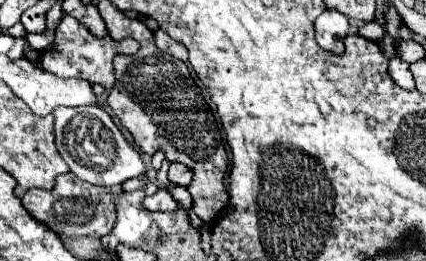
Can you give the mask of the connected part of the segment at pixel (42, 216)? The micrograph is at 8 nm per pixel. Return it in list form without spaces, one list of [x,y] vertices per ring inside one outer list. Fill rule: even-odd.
[[[65,173],[57,177],[57,183],[51,191],[31,189],[23,195],[23,207],[37,219],[47,225],[61,237],[95,237],[101,239],[115,225],[115,201],[123,195],[121,185],[117,187],[97,187],[89,185],[73,173]]]

